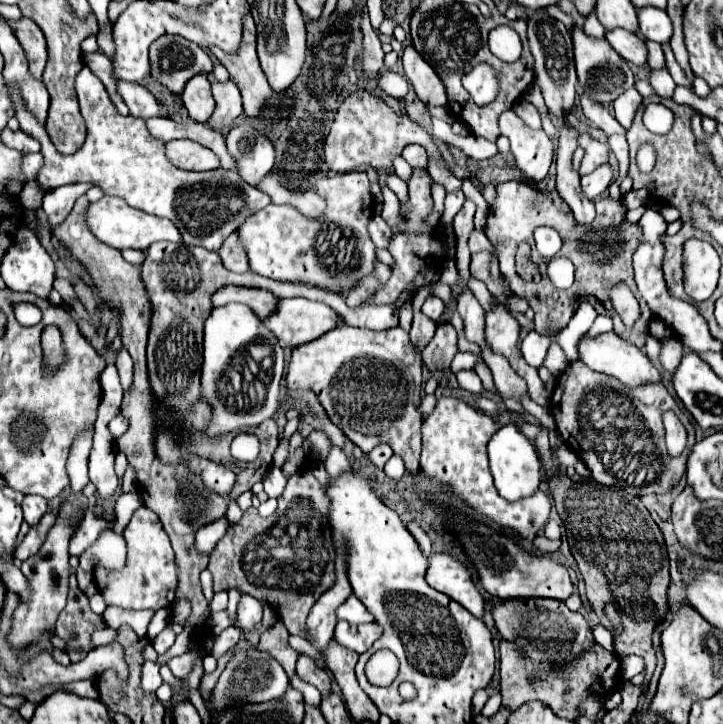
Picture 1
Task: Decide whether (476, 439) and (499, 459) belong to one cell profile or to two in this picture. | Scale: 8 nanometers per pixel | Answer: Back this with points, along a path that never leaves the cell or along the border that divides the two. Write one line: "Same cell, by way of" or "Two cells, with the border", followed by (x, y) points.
Two cells, with the border (501, 428), (488, 443), (490, 471), (492, 472), (492, 477), (494, 477), (494, 485), (498, 495), (506, 501), (516, 502), (530, 498), (539, 490)

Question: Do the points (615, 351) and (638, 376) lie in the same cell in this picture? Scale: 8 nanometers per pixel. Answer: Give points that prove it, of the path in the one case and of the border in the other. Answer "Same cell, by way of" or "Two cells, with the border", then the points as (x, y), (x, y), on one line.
Same cell, by way of (627, 364)

